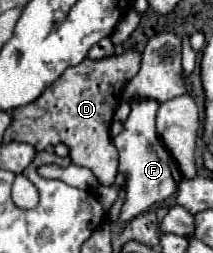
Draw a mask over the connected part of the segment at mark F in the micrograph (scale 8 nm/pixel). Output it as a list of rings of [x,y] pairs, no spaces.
[[[133,97],[129,101],[131,113],[125,121],[125,129],[121,135],[113,137],[113,145],[119,151],[119,173],[125,181],[125,201],[119,213],[119,219],[113,223],[111,233],[115,235],[125,223],[129,223],[139,213],[147,211],[151,205],[165,201],[177,191],[177,185],[181,181],[181,171],[171,157],[171,153],[161,143],[157,131],[155,131],[155,115],[159,109],[159,103],[149,97]]]

